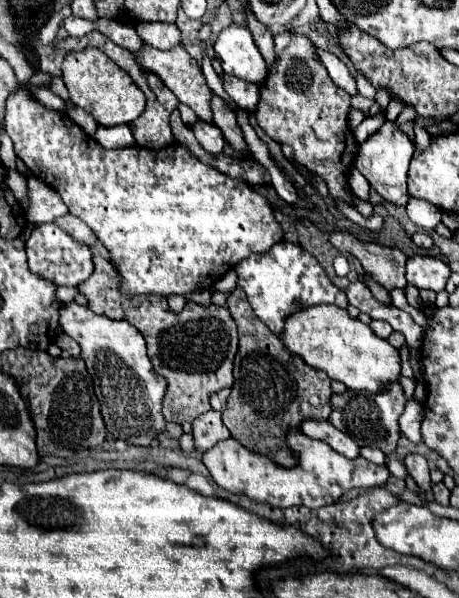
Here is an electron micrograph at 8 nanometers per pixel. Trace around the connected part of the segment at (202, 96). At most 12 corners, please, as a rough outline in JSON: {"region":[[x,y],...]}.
{"region":[[145,45],[141,67],[153,71],[201,121],[213,123],[201,67],[177,45]]}

